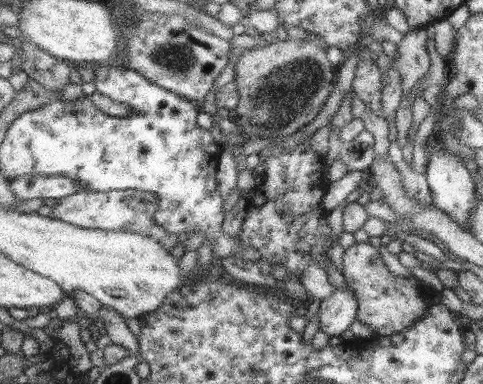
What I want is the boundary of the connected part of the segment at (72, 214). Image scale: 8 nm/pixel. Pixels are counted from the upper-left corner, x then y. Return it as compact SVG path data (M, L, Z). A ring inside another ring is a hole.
M113 190L109 192L77 191L58 199L53 207L52 218L85 229L102 229L103 231L123 231L150 236L158 240L167 250L177 246L178 235L171 234L157 225L158 198L152 192L143 190Z

